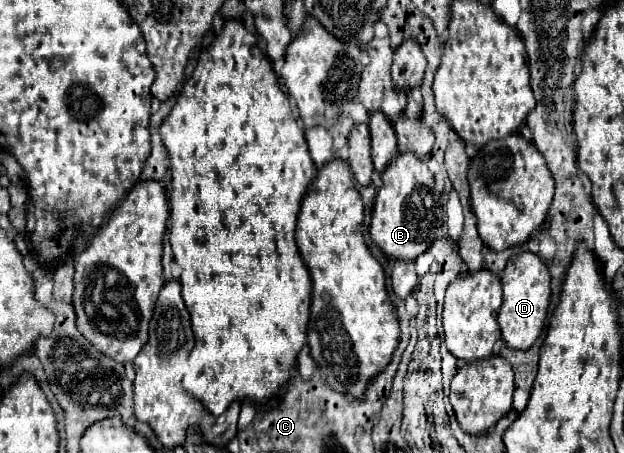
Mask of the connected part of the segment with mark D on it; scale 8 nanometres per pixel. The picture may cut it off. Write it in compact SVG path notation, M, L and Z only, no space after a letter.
M524 251L520 255L510 257L510 261L508 261L508 265L500 277L502 277L502 289L504 289L502 309L498 313L502 339L510 349L526 351L536 343L536 339L540 337L544 323L546 323L546 315L548 315L548 307L550 307L550 295L552 295L548 267L546 267L546 263L542 263L538 259L538 255Z

